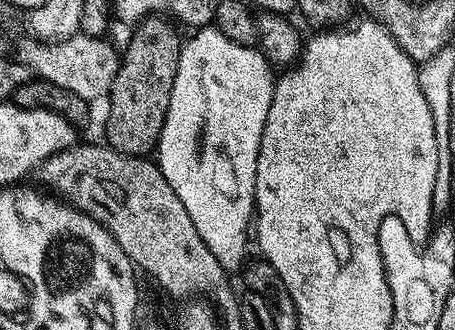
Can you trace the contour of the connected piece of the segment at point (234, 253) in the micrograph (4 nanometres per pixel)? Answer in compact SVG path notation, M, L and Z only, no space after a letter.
M213 26L199 28L193 33L191 40L187 39L182 45L180 62L176 66L176 82L172 86L172 98L168 106L166 121L162 127L162 133L158 139L156 149L156 163L164 178L168 178L168 186L176 190L180 202L184 202L184 210L188 210L188 215L192 217L192 222L196 225L196 231L200 238L204 238L204 246L212 250L216 262L224 266L228 274L234 274L234 271L241 269L247 263L246 257L246 227L251 227L252 217L255 215L254 210L254 191L256 190L256 158L260 154L260 138L264 134L264 122L268 122L268 106L272 106L272 94L274 93L275 73L272 71L272 65L266 59L266 53L257 47L249 48L240 46L240 42L232 42L232 38L224 38L220 30Z

